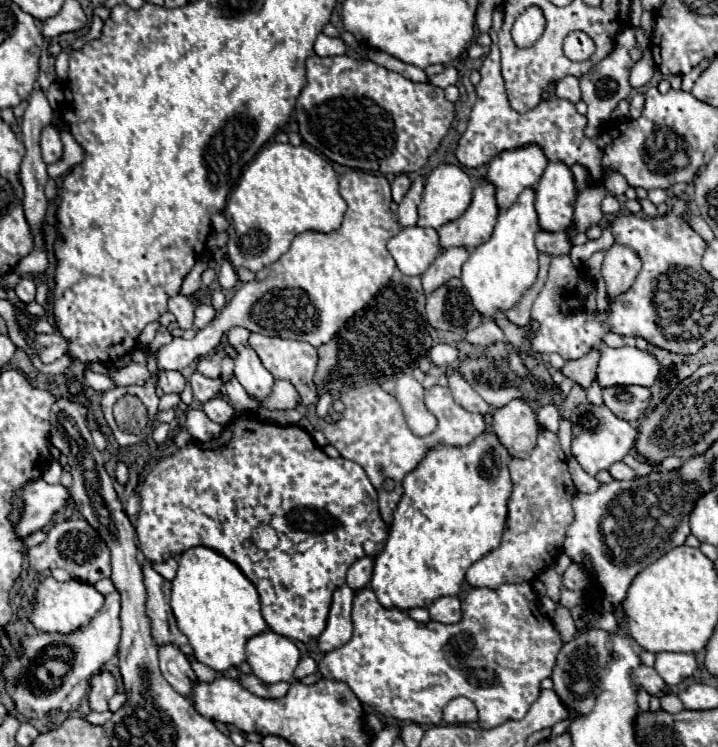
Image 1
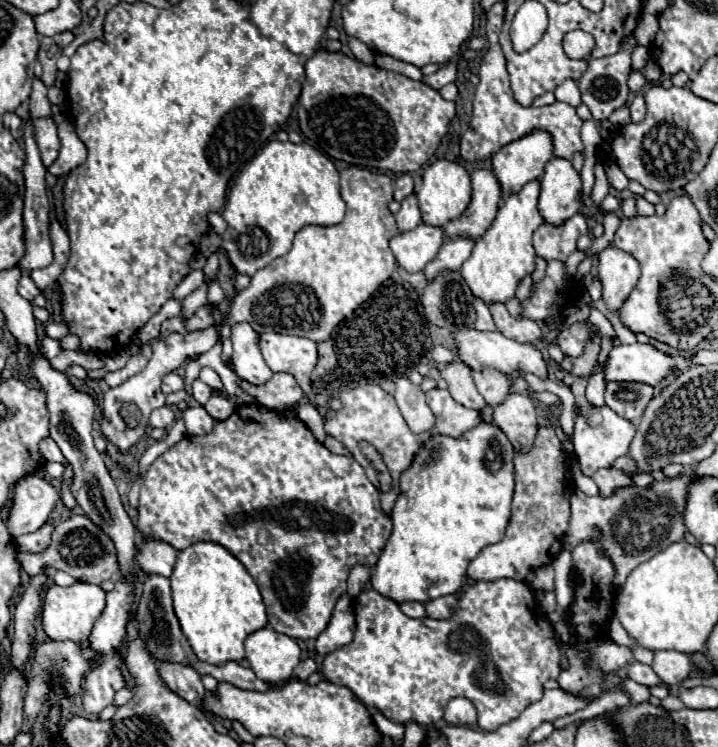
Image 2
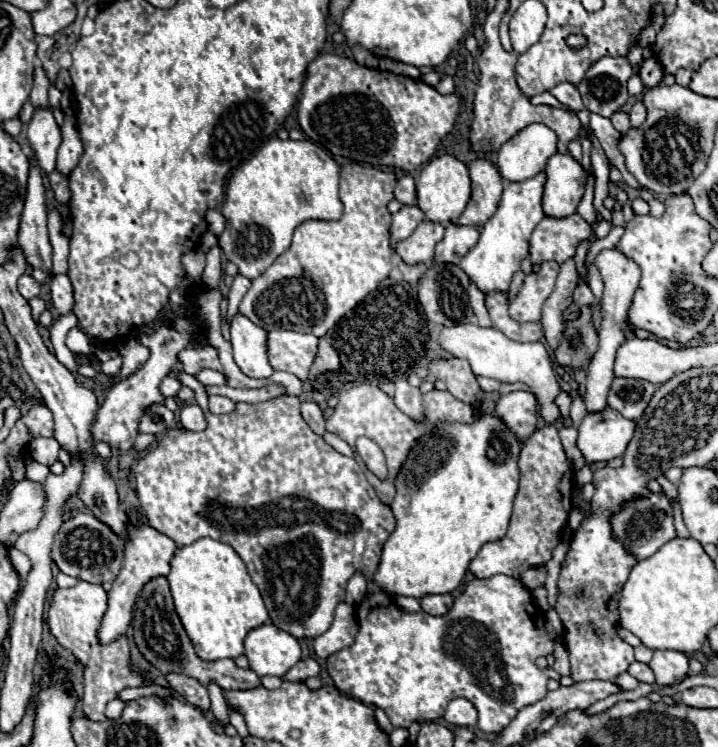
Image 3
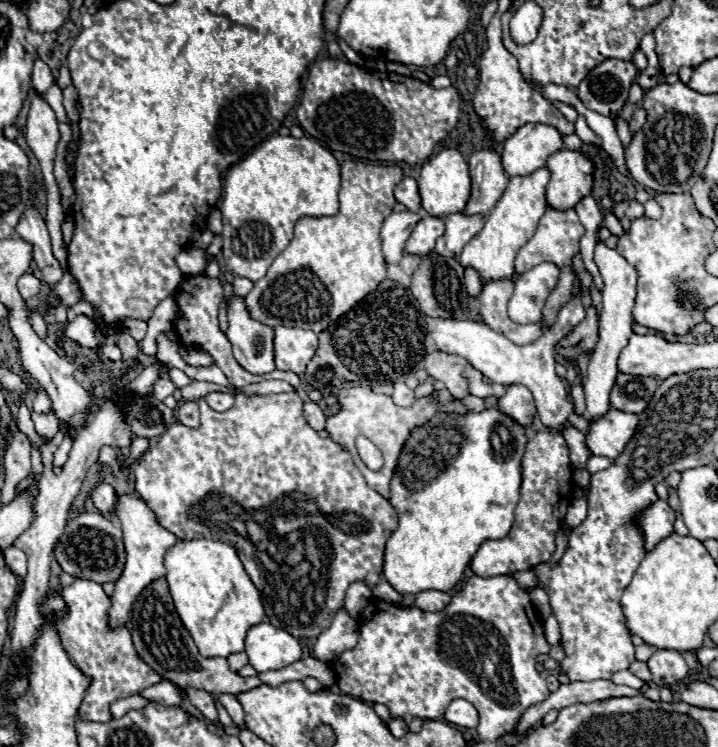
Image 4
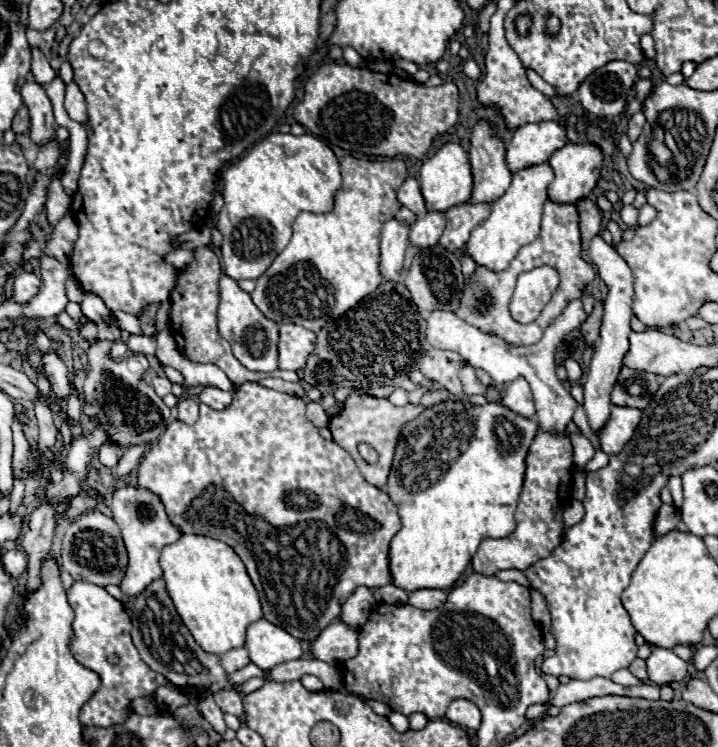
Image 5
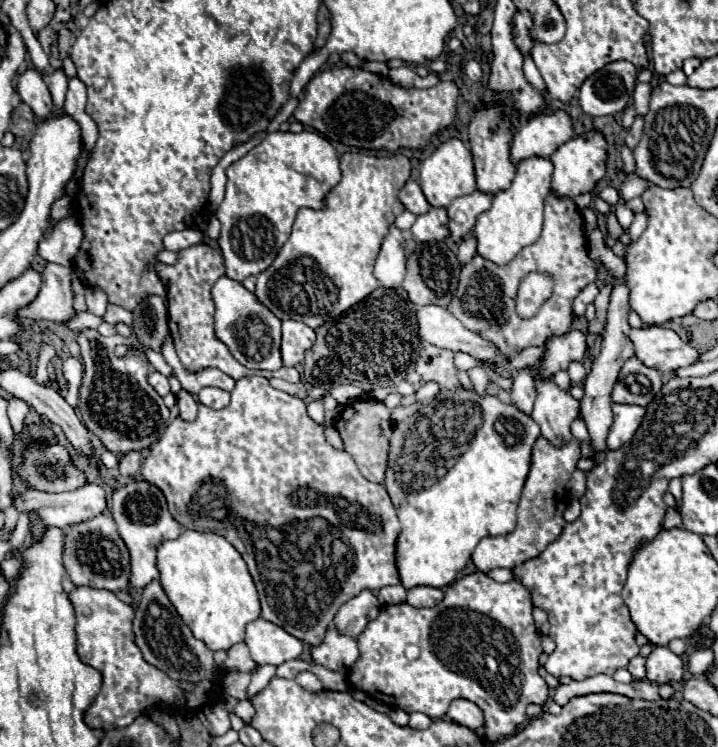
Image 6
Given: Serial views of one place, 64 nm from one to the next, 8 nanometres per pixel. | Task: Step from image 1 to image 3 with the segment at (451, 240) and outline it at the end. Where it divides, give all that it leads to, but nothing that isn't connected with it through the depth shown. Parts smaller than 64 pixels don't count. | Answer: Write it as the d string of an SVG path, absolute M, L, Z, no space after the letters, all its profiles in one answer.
M474 160L470 164L470 178L472 178L472 198L456 220L462 226L482 228L492 212L496 212L496 204L500 202L502 192L502 176L498 168L488 160Z

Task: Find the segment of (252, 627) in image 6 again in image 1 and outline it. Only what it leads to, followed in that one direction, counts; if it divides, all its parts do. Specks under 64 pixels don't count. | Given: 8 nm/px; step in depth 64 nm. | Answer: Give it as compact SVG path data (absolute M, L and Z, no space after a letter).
M266 630L248 640L246 656L254 676L258 676L266 684L276 684L282 680L284 682L294 680L300 650L290 638Z

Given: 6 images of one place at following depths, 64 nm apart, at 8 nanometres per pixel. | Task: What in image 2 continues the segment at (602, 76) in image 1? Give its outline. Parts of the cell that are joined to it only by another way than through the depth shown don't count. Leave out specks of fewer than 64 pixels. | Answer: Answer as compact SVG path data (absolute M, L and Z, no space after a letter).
M632 34L626 36L626 38L622 40L620 52L616 52L614 56L600 58L600 60L592 58L592 60L588 62L588 70L586 70L584 76L578 80L578 88L580 88L580 92L582 92L582 102L588 106L590 114L592 114L592 118L586 120L584 126L582 126L582 142L584 142L584 152L586 152L586 156L584 156L584 168L582 168L580 176L582 176L582 186L584 186L584 192L586 192L586 194L590 194L590 192L592 192L592 186L594 186L594 164L596 164L596 160L592 160L592 156L594 156L596 146L602 142L600 122L602 122L602 120L608 120L608 116L610 116L616 108L620 108L620 106L626 104L628 92L630 92L626 80L628 80L628 74L632 72L630 52L632 52L636 45L636 38L634 38Z

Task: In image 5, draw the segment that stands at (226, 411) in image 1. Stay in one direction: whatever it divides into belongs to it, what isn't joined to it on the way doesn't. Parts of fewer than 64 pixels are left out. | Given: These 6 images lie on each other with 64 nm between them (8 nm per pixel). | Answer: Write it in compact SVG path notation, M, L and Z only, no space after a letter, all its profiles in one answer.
M206 388L198 398L214 410L224 410L232 404L232 392L224 392L220 388Z

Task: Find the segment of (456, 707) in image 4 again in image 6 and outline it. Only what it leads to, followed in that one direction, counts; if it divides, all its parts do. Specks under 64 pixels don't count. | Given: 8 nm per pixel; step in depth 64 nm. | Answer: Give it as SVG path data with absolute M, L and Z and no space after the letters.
M454 700L448 708L448 714L446 714L452 722L460 724L460 726L466 726L470 730L476 730L484 724L484 718L482 718L482 710L470 702L470 700Z

